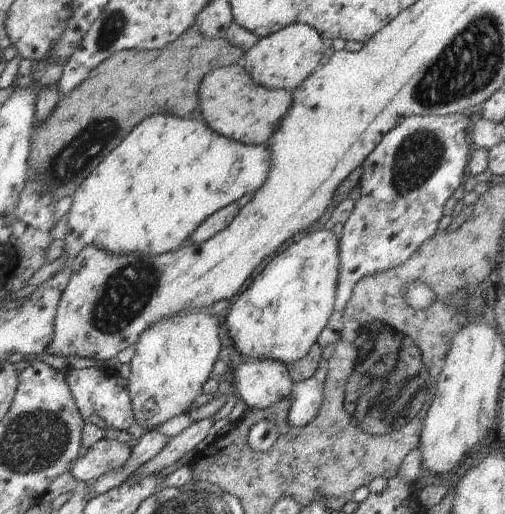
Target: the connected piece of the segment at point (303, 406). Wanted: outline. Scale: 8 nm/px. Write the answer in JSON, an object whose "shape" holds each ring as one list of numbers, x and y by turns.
{"shape":[[322,360,313,377,293,383,290,395,292,402,288,411,287,422,294,428,307,425,321,407,324,398,326,362,326,360]]}

